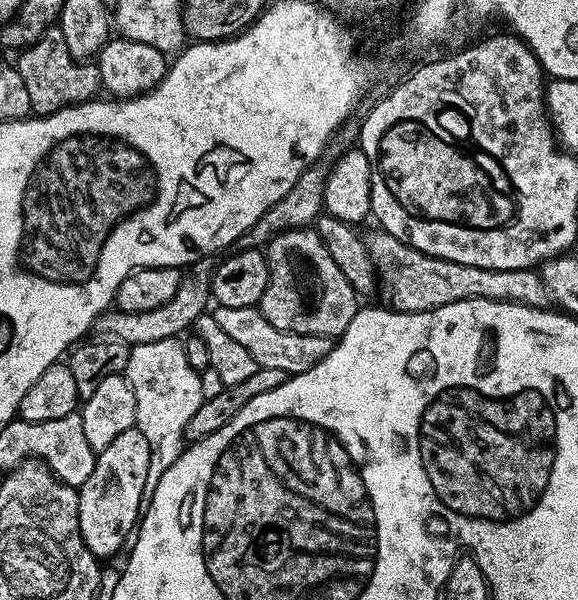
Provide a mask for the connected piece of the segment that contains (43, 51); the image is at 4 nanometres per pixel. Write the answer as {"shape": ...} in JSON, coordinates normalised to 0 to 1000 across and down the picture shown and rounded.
{"shape":[[[99,45],[80,48],[64,65],[64,72],[47,77],[31,90],[29,113],[43,138],[43,152],[50,152],[50,172],[62,190],[95,188],[116,175],[133,175],[140,168],[156,168],[173,153],[178,133],[171,123],[171,110],[149,100],[128,97],[119,88],[118,73]]]}

